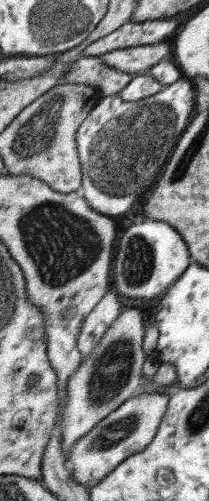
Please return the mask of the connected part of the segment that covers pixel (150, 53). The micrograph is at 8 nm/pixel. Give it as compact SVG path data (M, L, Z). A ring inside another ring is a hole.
M167 40L158 44L115 49L100 56L100 59L104 65L122 73L147 73L148 69L160 61L170 59L170 46Z

